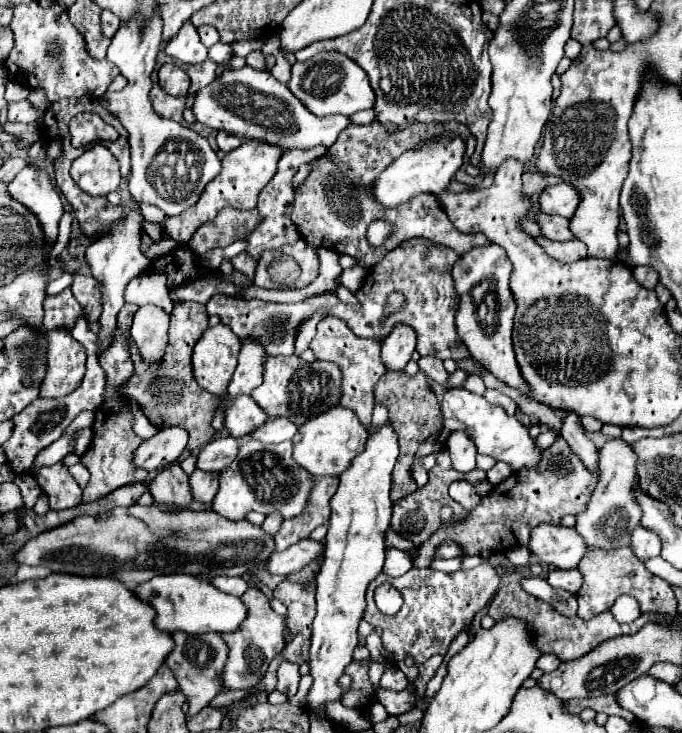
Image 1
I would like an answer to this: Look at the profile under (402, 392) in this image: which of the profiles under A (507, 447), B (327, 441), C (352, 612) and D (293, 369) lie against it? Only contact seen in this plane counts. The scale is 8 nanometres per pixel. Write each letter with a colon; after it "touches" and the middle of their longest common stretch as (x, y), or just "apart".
A: touches (440, 415)
B: apart
C: touches (396, 459)
D: apart

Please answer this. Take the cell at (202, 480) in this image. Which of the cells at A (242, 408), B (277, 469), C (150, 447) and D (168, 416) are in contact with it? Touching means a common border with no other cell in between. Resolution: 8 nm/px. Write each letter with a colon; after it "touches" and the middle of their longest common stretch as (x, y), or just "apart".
A: apart
B: touches (217, 489)
C: apart
D: apart

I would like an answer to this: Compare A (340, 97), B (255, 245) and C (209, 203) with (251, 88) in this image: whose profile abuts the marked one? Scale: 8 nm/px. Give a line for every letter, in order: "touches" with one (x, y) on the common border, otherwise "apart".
A: touches (309, 110)
B: touches (306, 148)
C: touches (265, 142)

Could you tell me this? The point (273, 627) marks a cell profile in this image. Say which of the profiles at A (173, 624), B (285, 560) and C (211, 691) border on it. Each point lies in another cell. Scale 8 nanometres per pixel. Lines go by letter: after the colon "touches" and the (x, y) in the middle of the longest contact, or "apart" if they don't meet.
A: touches (244, 618)
B: apart
C: touches (225, 663)

